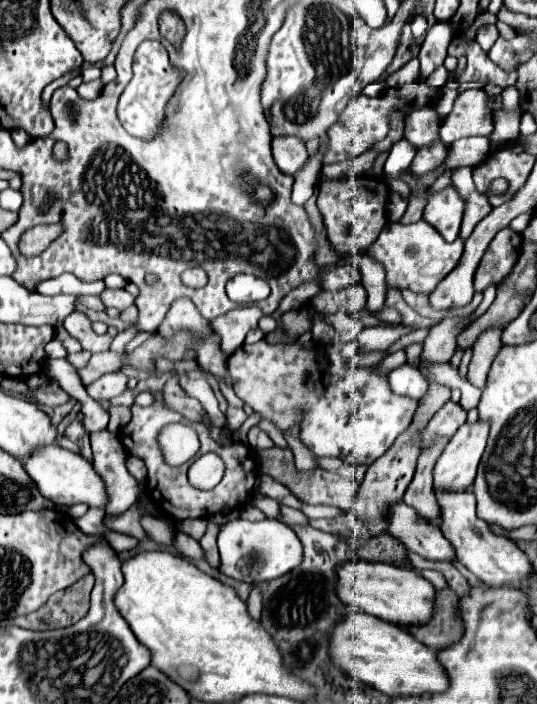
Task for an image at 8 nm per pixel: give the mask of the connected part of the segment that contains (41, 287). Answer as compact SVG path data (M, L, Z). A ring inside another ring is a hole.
M64 273L56 278L37 284L36 291L45 295L72 294L99 296L105 289L103 280L81 282L71 273Z

